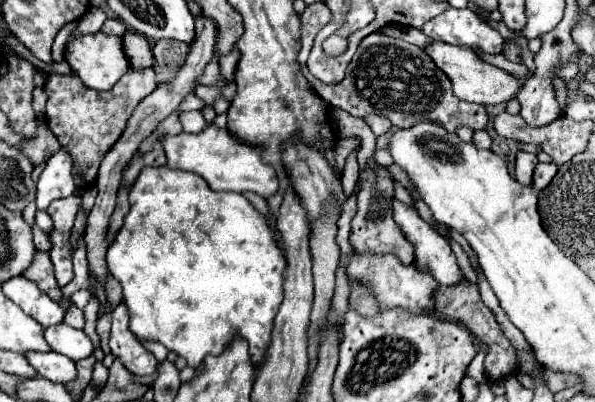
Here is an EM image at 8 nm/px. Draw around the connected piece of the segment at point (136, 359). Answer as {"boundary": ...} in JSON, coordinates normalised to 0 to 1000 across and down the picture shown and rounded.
{"boundary":[[[207,751],[190,771],[183,866],[187,866],[190,886],[200,891],[210,905],[210,915],[224,930],[247,935],[264,920],[261,886],[217,821],[217,781],[213,781],[213,761]]]}

